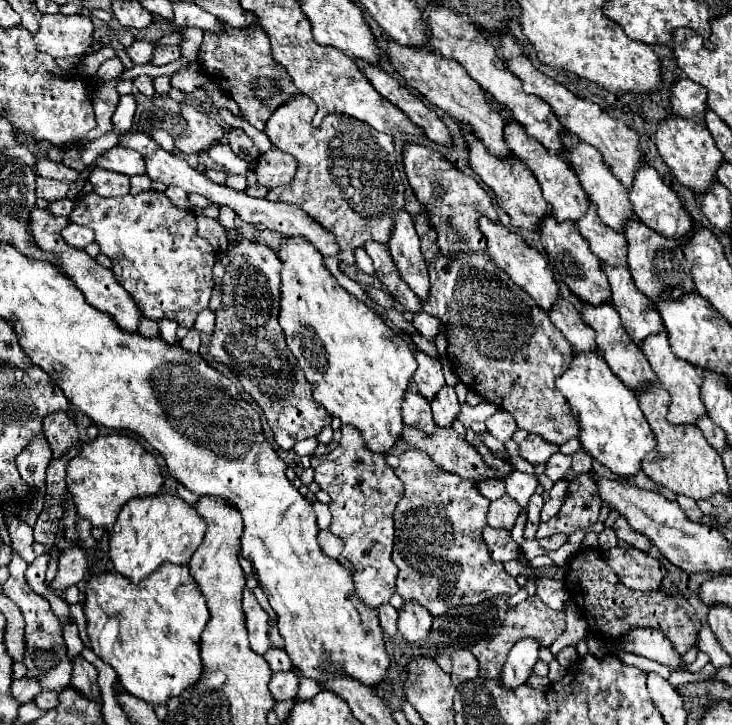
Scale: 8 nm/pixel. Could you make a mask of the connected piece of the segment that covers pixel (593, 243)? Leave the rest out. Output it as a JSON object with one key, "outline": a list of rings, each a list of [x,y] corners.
{"outline":[[[591,204],[587,214],[577,222],[581,236],[589,242],[591,252],[609,266],[627,266],[627,240],[623,234],[609,230],[597,216],[597,208]]]}

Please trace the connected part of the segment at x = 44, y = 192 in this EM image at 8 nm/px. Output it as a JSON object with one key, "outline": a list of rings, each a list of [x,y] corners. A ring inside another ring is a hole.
{"outline":[[[41,176],[37,178],[37,196],[39,198],[55,202],[59,198],[65,198],[67,190],[69,190],[67,184],[61,184],[61,182],[55,182],[55,180],[49,180],[49,178],[41,178]]]}

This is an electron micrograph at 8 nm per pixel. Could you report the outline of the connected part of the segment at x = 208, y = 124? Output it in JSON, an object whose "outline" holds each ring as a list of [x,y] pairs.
{"outline":[[[187,110],[187,124],[187,130],[175,140],[175,150],[185,154],[201,152],[207,146],[217,144],[225,136],[225,130],[215,118],[197,110]]]}

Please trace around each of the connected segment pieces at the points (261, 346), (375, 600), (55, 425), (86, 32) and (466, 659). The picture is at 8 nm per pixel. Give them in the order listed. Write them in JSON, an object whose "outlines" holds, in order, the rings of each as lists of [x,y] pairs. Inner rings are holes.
{"outlines":[[[[247,240],[231,246],[227,256],[231,262],[221,284],[223,300],[215,312],[215,332],[209,352],[215,362],[225,364],[239,378],[243,390],[265,412],[279,448],[289,450],[299,440],[315,438],[323,426],[331,424],[331,416],[313,402],[311,386],[301,368],[297,368],[297,360],[289,352],[283,328],[277,322],[281,308],[279,256],[267,246]]],[[[343,424],[341,442],[315,466],[315,482],[331,496],[331,530],[345,540],[343,556],[353,564],[357,596],[371,608],[387,604],[395,592],[397,566],[391,560],[395,530],[393,510],[403,496],[403,484],[387,466],[385,456],[365,450],[361,434]]],[[[51,412],[43,420],[43,434],[51,446],[53,458],[65,456],[79,444],[79,432],[73,418],[67,412]]],[[[45,14],[35,36],[35,46],[49,56],[83,56],[91,52],[93,46],[93,22],[83,14]]],[[[455,650],[451,654],[451,660],[453,660],[453,674],[451,674],[451,680],[453,680],[453,686],[459,686],[461,682],[465,680],[473,680],[479,676],[479,664],[477,664],[477,658],[469,652],[469,650]]]]}

